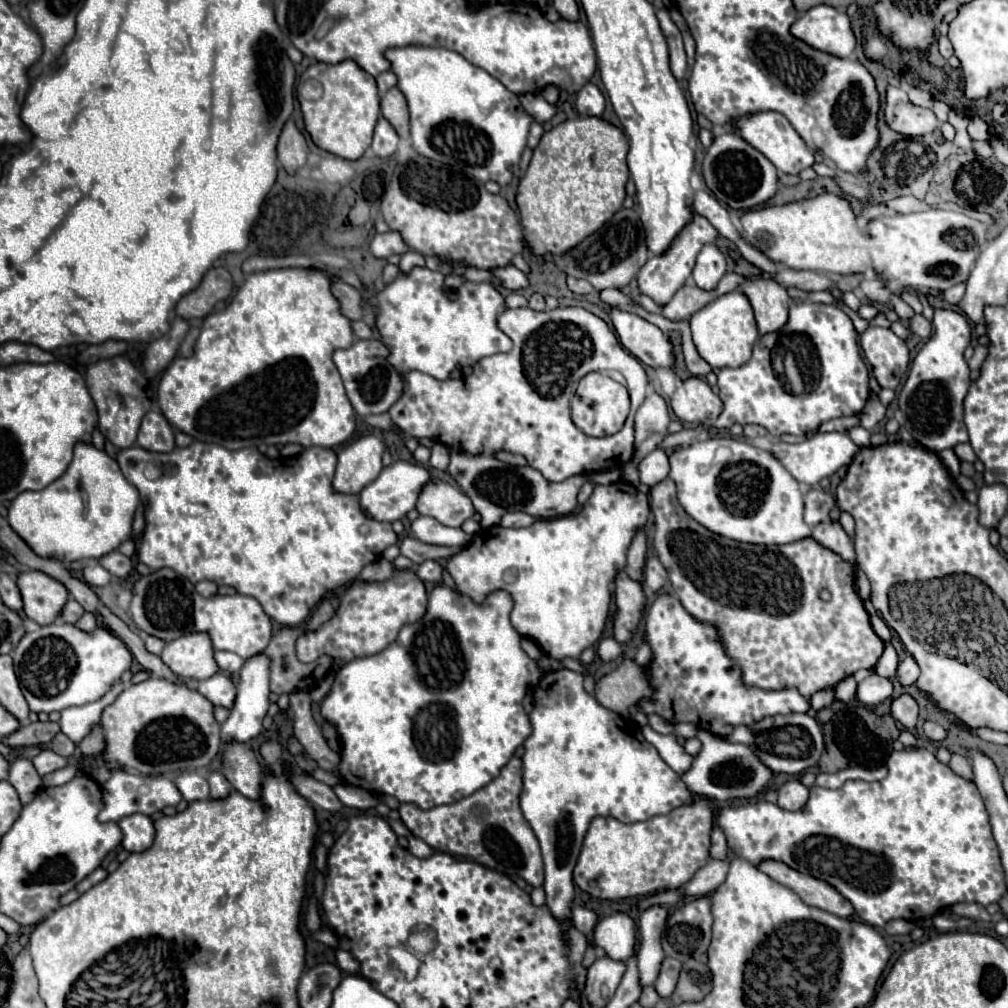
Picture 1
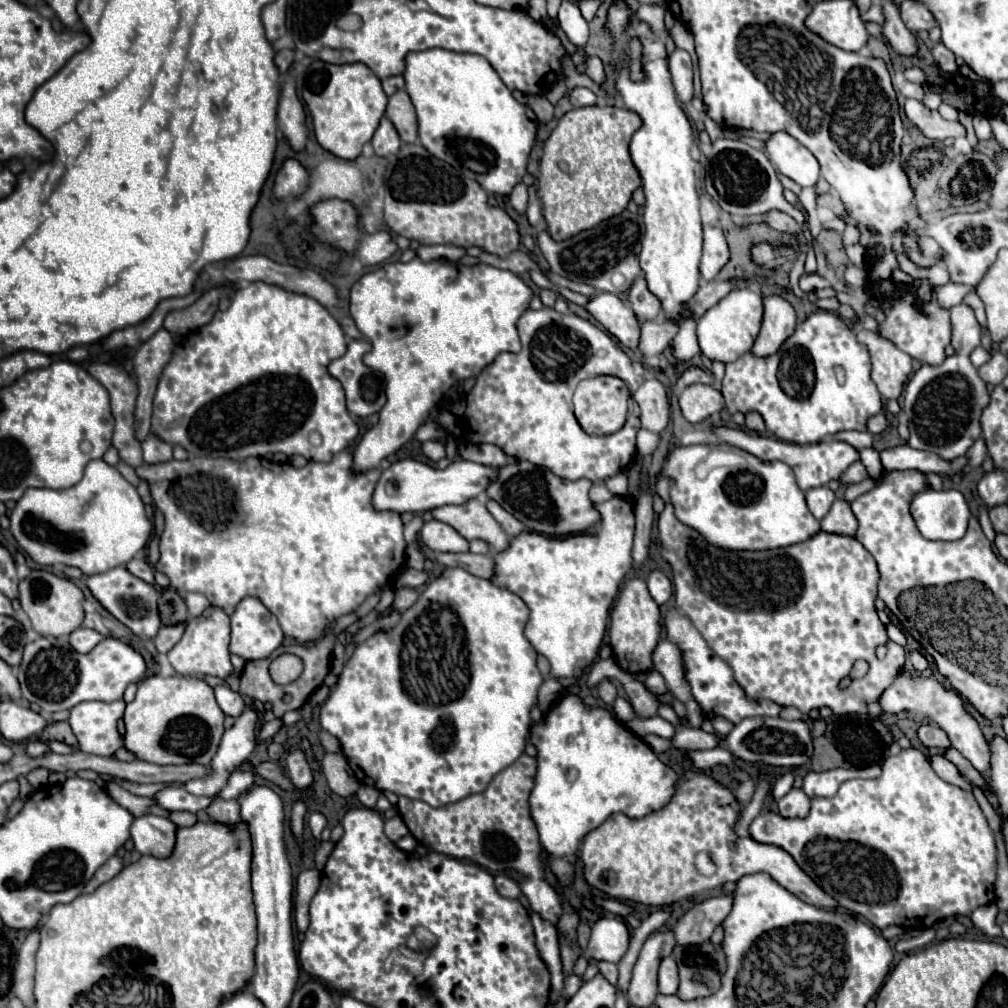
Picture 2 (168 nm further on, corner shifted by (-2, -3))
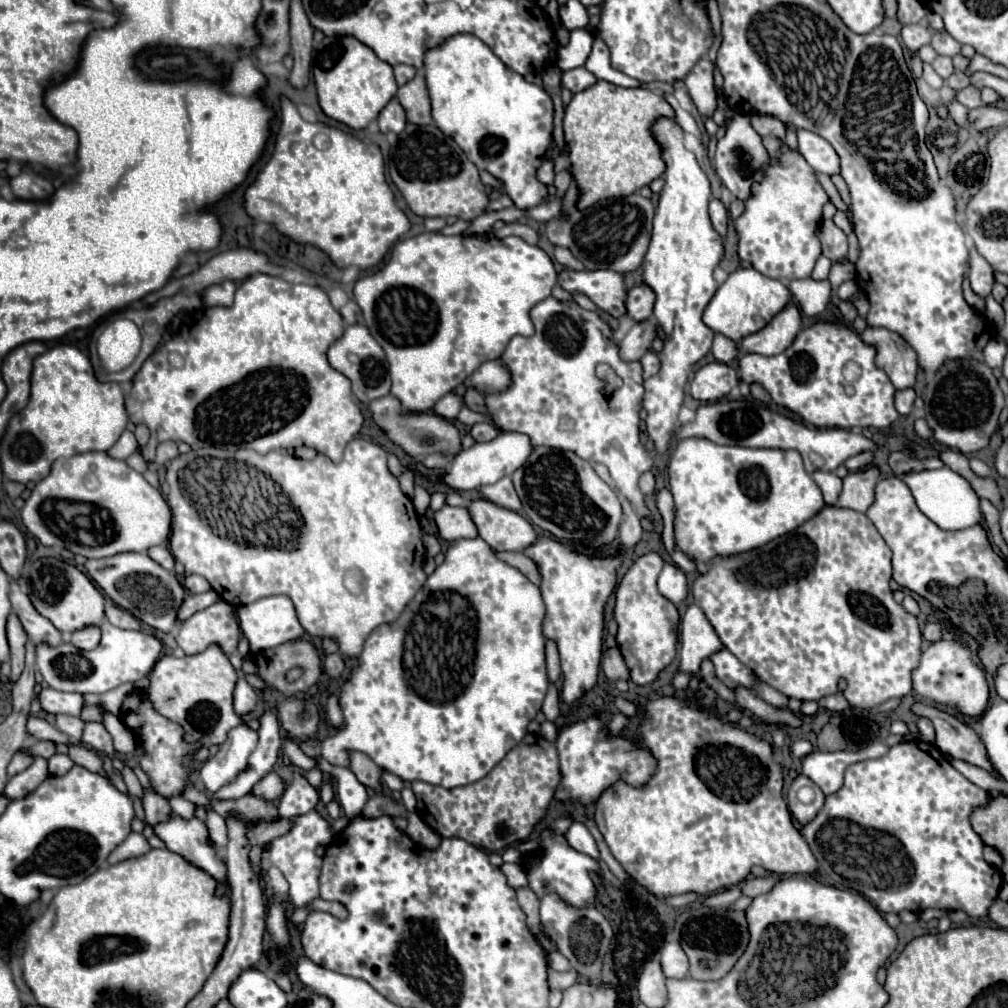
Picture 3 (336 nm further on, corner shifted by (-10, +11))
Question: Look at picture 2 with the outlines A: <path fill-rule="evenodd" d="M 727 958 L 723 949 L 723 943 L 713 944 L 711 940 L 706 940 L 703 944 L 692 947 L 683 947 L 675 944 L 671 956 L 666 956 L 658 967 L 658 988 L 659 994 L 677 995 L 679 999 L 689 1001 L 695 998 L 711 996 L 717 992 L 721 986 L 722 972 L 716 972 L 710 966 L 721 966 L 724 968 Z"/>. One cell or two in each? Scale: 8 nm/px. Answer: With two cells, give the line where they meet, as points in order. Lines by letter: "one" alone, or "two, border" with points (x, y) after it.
A: two, border (672, 955), (678, 972), (677, 994)

